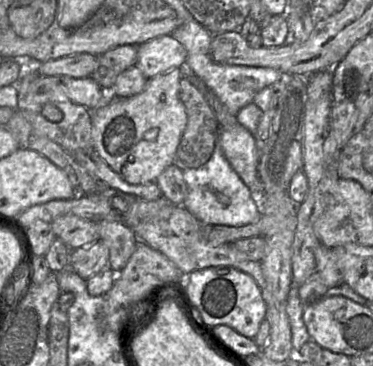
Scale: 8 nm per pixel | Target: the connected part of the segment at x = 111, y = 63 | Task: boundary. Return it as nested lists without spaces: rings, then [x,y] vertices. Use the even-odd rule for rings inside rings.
[[[121,45],[108,50],[97,57],[97,68],[92,77],[104,90],[110,90],[118,75],[126,69],[135,66],[137,47]]]

